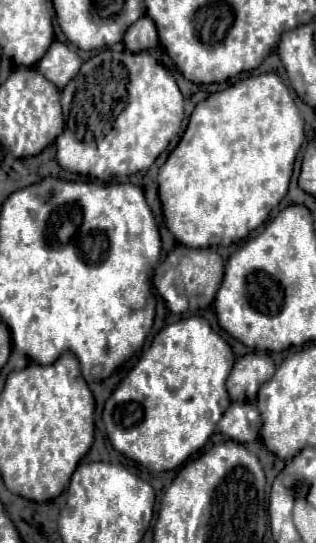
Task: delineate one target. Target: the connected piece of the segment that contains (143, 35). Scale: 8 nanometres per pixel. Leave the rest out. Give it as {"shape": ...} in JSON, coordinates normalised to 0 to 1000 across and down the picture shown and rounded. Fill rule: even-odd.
{"shape":[[[472,29],[440,33],[440,41],[427,41],[427,48],[415,48],[415,55],[402,55],[396,63],[396,85],[408,96],[472,92],[472,88],[491,88],[497,81],[503,81],[497,55]]]}

